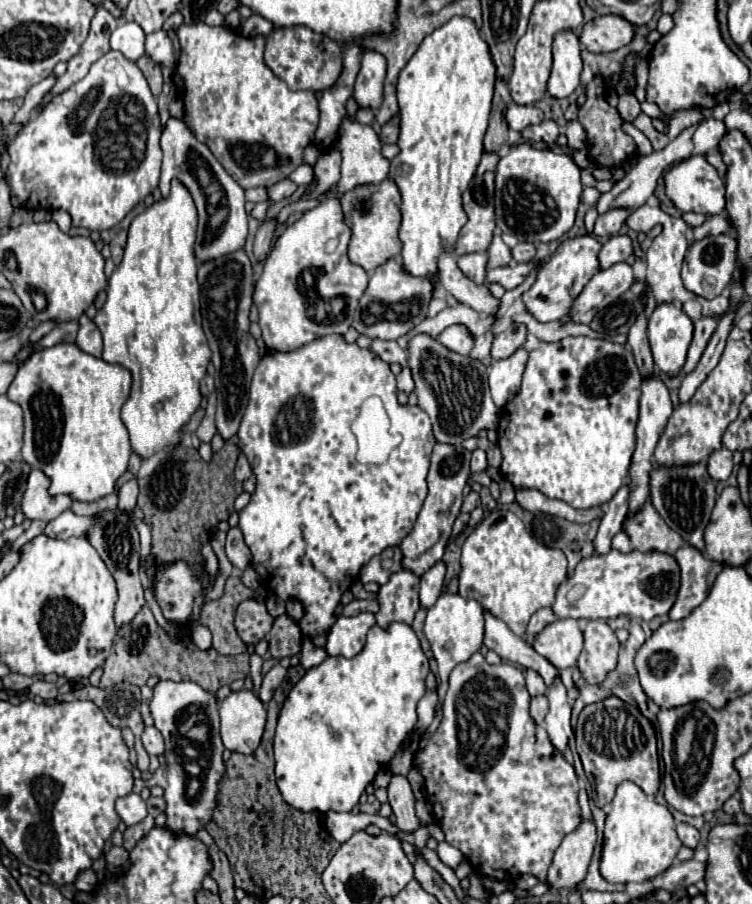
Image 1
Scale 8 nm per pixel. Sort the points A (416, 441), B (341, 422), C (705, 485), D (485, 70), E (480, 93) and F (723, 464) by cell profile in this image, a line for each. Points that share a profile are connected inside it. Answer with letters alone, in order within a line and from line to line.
A B
C
D E
F

